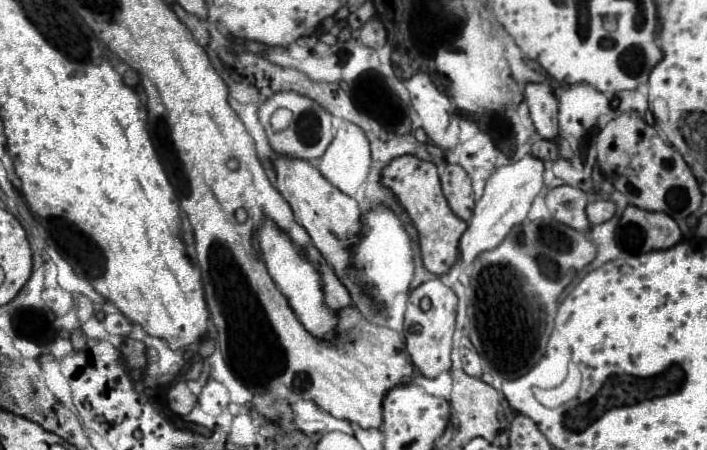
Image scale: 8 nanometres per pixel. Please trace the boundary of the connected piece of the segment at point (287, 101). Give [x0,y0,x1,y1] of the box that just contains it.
[258,91,332,161]

